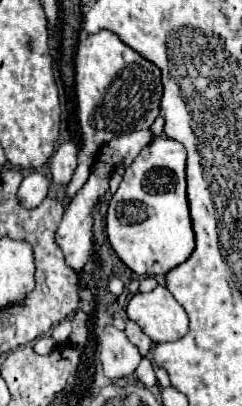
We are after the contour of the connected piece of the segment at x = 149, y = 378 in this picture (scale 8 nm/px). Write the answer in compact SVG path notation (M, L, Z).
M144 358L144 360L140 362L140 366L136 368L136 376L138 376L138 380L140 380L146 388L152 388L152 386L156 384L154 368L152 368L152 364L150 364L150 360L148 360L148 358Z

